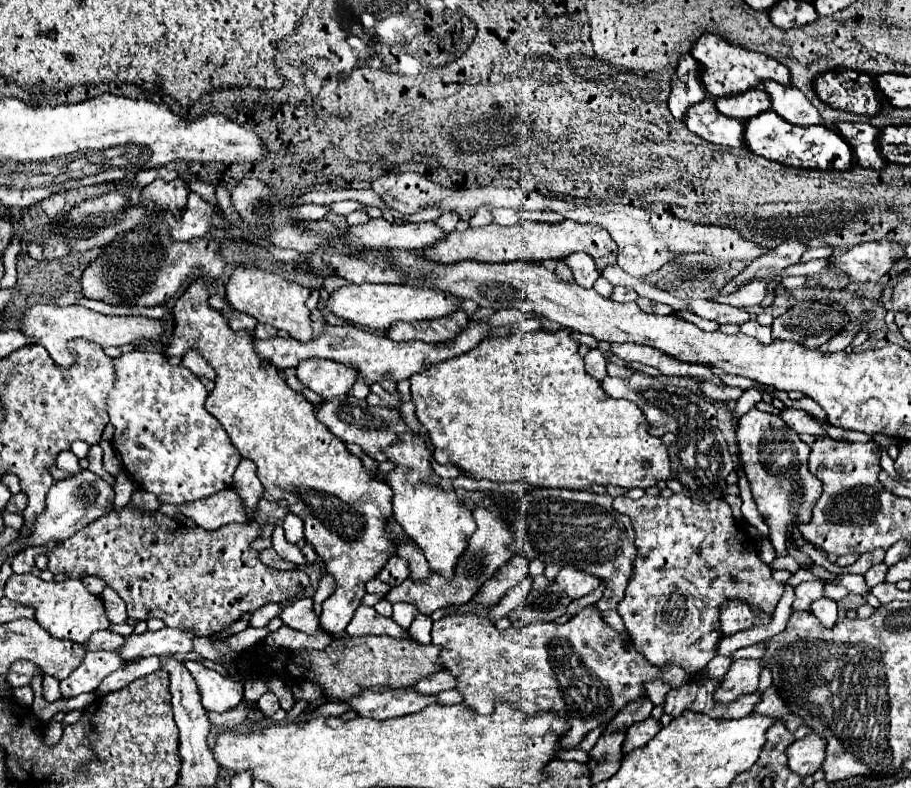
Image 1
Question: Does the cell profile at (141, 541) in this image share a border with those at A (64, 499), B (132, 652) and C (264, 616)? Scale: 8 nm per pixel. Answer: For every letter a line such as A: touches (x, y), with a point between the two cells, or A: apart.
A: touches (85, 526)
B: touches (181, 629)
C: touches (265, 604)

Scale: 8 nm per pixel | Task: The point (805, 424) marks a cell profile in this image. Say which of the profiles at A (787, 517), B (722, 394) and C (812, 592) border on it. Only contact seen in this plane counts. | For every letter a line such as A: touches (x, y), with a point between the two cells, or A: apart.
A: touches (788, 425)
B: apart
C: apart

